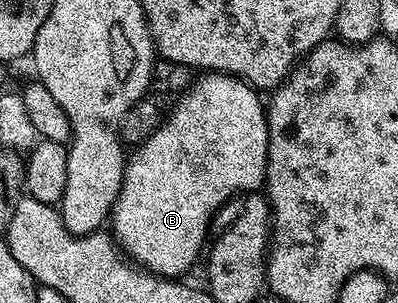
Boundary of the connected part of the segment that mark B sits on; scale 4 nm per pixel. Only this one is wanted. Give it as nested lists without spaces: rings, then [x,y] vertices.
[[[207,72],[199,77],[179,95],[183,96],[167,116],[165,113],[158,129],[129,153],[122,189],[118,191],[112,209],[112,235],[117,247],[139,268],[145,268],[155,276],[185,277],[182,275],[197,260],[199,263],[207,247],[206,231],[210,228],[210,219],[233,196],[257,193],[266,183],[270,128],[266,125],[264,100],[258,97],[261,95],[239,76]]]

